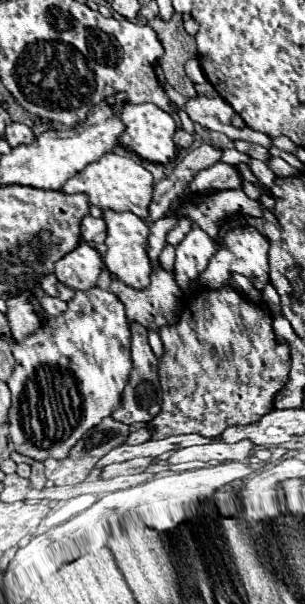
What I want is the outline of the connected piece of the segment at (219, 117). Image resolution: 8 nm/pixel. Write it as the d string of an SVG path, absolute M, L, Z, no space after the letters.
M192 97L186 101L184 107L180 107L180 111L184 111L194 123L200 123L206 129L212 131L220 131L226 133L230 139L240 139L240 141L250 141L250 143L258 143L262 147L270 147L272 141L268 135L244 125L244 127L234 127L232 125L232 107L222 99L222 97Z

